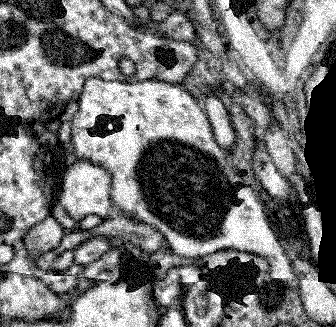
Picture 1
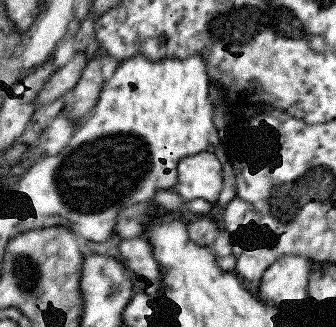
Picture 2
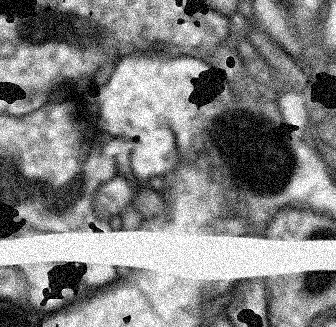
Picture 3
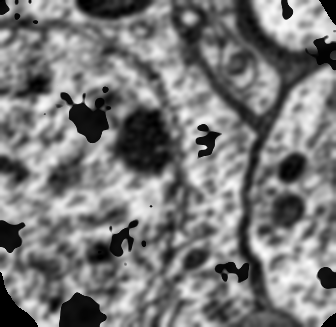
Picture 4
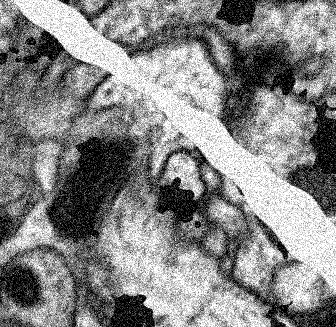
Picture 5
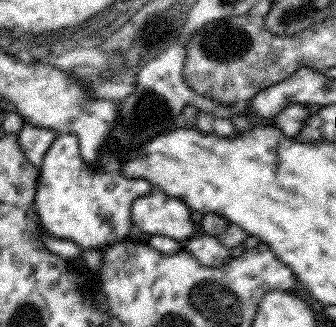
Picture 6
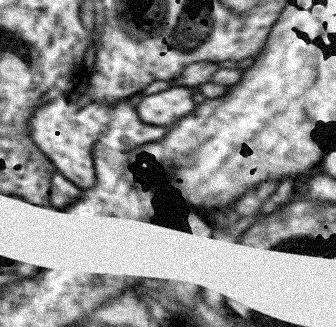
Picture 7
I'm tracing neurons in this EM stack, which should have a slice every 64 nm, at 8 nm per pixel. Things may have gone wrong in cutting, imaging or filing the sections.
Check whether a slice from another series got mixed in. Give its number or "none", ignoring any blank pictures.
4

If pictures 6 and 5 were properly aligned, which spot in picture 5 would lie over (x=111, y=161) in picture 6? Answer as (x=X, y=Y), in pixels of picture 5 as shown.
(x=137, y=133)

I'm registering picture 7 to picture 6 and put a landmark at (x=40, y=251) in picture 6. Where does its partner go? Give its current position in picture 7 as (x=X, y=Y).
(x=27, y=100)

